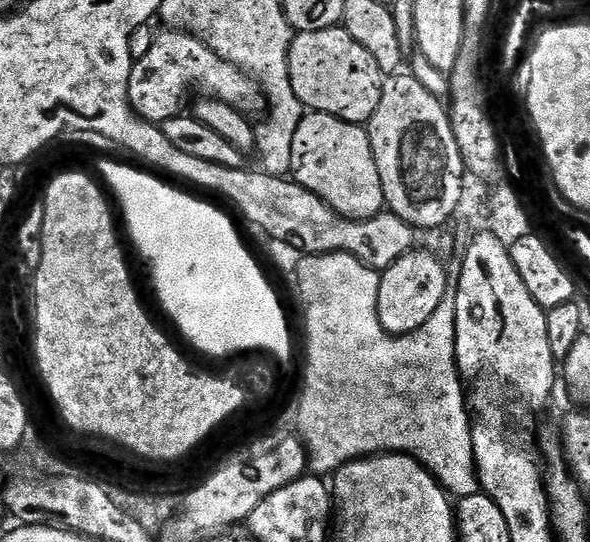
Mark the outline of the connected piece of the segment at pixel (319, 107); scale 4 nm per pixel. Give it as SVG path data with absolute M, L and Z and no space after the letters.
M337 25L318 29L317 31L301 31L295 36L288 50L288 68L290 69L290 85L298 97L298 101L309 112L321 115L333 115L347 123L367 124L372 118L374 109L378 109L378 101L384 88L385 76L378 69L378 61L350 37L343 26Z

